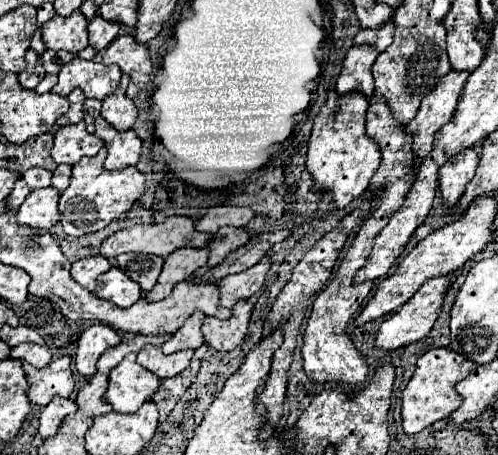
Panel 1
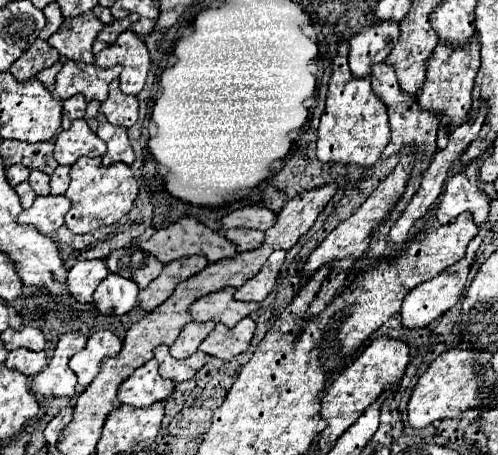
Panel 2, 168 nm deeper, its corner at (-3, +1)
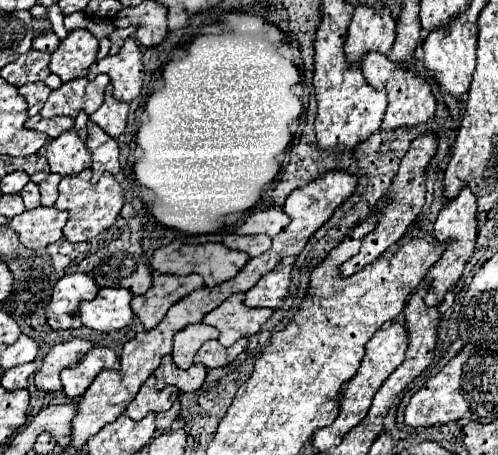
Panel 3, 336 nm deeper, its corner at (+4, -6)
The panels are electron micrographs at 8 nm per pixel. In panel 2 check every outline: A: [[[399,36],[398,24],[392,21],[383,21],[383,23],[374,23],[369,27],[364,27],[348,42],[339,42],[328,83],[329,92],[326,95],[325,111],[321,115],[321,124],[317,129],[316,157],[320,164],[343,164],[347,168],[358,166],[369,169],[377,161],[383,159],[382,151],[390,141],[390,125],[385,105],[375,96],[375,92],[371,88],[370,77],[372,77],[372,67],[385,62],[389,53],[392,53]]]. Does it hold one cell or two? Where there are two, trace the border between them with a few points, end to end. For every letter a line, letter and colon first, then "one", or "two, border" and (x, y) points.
A: two, border (348, 41), (347, 64), (349, 71), (356, 78), (369, 78)

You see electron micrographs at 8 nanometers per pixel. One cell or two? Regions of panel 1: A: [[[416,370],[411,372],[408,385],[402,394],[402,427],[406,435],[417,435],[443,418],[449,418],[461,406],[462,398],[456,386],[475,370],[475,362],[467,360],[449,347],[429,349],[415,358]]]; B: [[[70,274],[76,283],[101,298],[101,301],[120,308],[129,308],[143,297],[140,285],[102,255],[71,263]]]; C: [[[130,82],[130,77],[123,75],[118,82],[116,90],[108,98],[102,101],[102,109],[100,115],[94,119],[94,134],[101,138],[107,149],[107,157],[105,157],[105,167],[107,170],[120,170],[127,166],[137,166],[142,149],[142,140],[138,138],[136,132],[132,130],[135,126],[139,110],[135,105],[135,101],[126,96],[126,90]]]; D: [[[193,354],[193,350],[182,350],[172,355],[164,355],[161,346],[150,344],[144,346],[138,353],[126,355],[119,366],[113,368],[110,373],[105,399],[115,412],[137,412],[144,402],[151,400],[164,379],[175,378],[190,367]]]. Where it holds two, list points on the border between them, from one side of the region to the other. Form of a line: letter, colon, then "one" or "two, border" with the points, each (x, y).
A: one
B: two, border (114, 264), (95, 280), (93, 292)
C: two, border (100, 115), (118, 130), (131, 129)
D: two, border (137, 353), (136, 359), (162, 380)

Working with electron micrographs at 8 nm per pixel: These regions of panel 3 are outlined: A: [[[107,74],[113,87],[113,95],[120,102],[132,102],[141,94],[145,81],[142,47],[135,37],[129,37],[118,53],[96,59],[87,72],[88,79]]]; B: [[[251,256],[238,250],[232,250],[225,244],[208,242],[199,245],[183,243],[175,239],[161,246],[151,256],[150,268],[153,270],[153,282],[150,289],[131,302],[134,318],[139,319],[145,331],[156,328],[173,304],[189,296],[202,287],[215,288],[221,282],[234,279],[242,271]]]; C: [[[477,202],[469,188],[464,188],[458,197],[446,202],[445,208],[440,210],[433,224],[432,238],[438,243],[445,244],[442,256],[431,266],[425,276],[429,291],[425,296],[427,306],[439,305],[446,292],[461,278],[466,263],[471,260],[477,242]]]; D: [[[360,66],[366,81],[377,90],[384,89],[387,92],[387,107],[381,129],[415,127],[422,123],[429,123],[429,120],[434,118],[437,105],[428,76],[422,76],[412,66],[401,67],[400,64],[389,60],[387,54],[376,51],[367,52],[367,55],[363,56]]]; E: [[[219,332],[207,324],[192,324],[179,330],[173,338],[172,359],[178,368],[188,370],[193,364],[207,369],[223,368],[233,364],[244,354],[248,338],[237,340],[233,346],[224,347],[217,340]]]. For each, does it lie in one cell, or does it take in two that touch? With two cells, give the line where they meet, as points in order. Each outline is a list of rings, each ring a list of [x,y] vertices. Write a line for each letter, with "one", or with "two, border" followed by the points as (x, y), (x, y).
A: one
B: two, border (153, 271), (172, 273), (174, 275), (187, 275), (194, 272), (203, 279), (205, 286)
C: one
D: one
E: two, border (216, 339), (212, 338), (206, 341), (195, 352), (192, 358), (193, 363)

